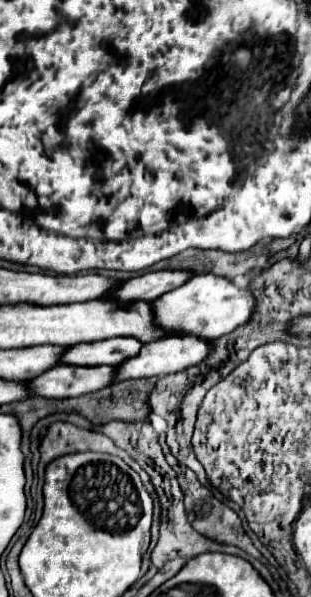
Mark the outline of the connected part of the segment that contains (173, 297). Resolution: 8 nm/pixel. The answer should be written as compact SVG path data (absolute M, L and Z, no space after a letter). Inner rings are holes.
M201 274L201 276L191 276L185 284L179 288L159 296L157 300L151 302L151 312L153 312L153 324L157 328L163 328L175 336L197 336L205 340L219 338L223 334L229 334L235 330L235 326L241 326L251 318L251 292L243 288L235 288L235 284L227 278L213 276L213 274ZM187 316L187 318L185 318ZM187 320L185 332L181 332L181 324Z

